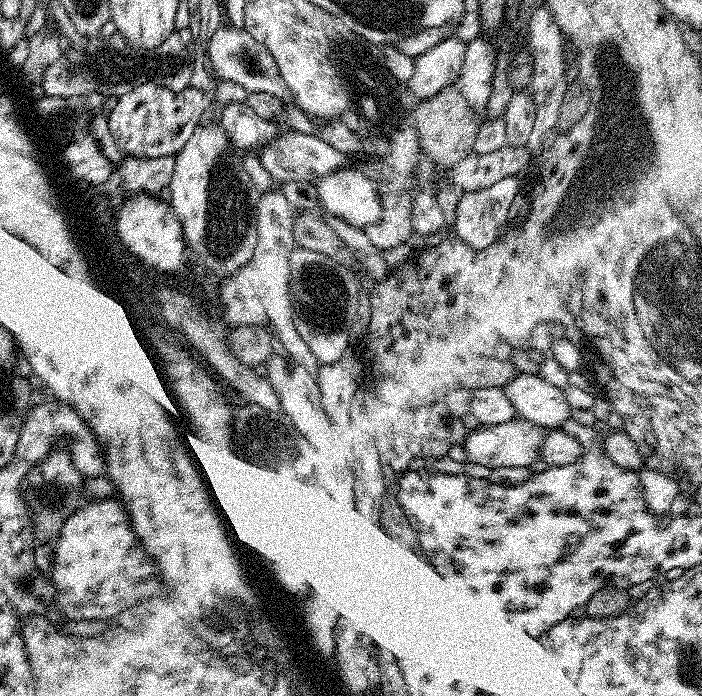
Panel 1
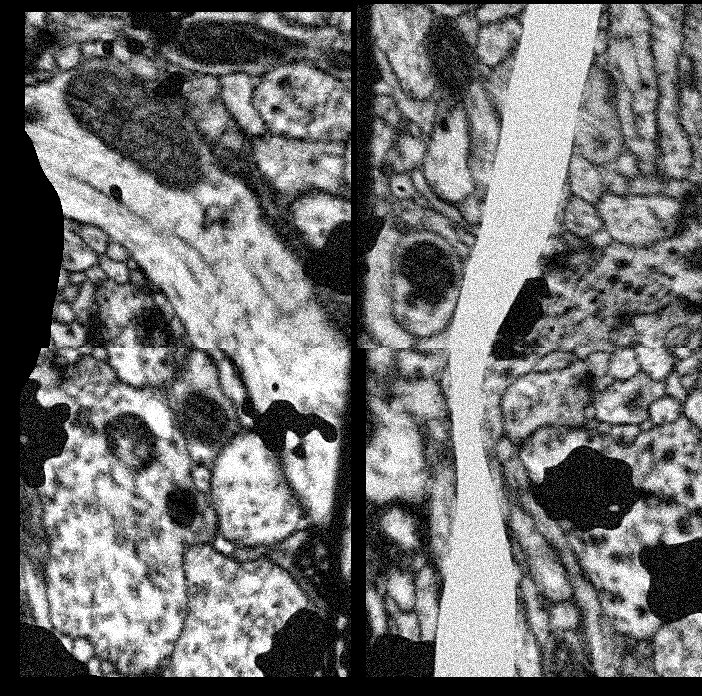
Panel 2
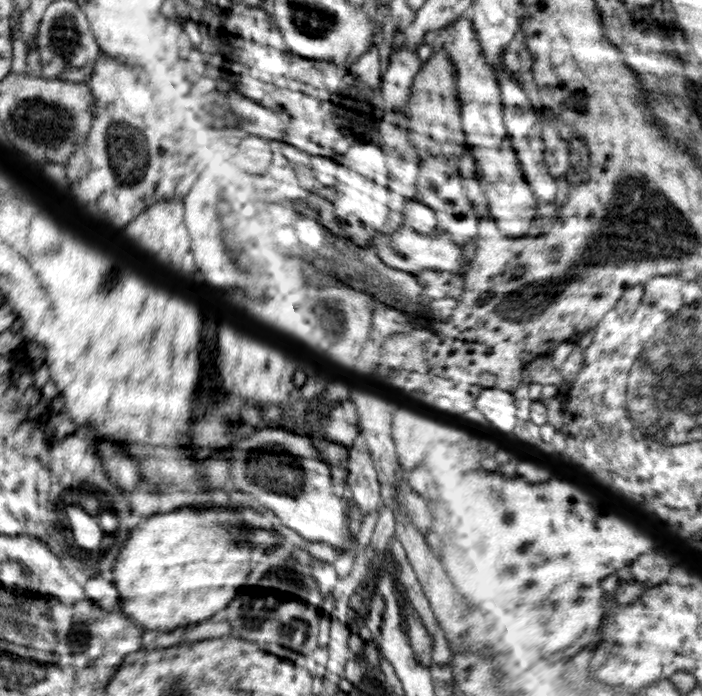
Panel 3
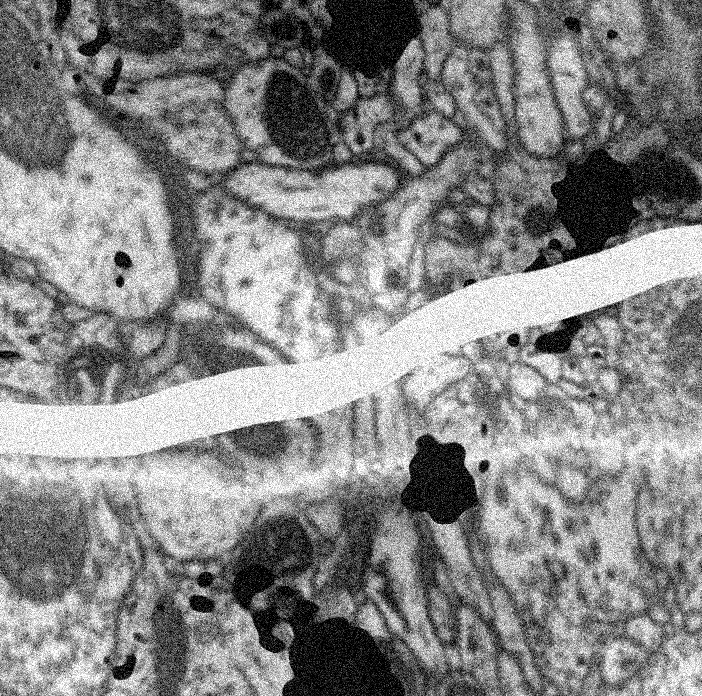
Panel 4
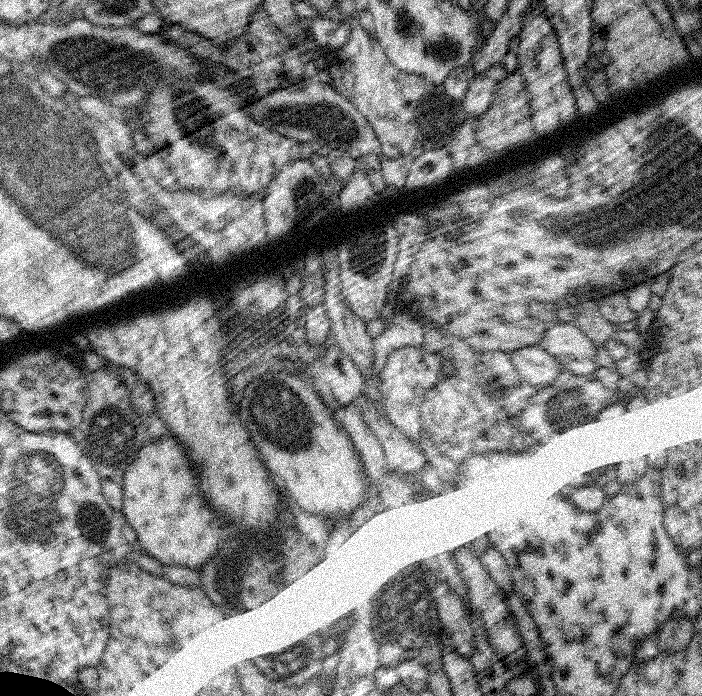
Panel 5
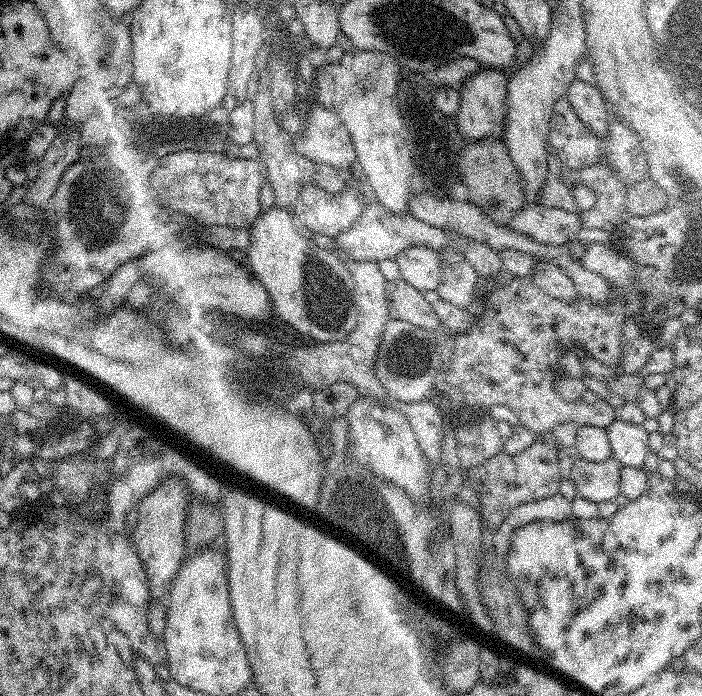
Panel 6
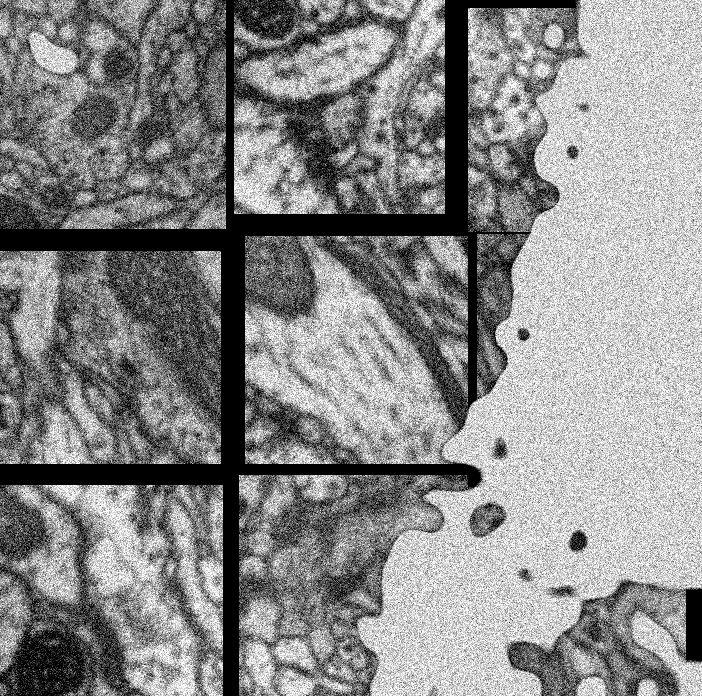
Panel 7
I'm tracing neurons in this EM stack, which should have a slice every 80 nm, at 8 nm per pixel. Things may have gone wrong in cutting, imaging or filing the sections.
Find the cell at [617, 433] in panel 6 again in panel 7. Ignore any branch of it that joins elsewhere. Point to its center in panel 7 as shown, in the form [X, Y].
[292, 651]

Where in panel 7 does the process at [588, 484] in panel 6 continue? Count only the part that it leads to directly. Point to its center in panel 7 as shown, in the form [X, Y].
[559, 14]

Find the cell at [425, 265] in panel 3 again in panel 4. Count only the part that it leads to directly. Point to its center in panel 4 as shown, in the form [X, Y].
[427, 140]

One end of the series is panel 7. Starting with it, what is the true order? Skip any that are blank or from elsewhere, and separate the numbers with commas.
7, 4, 3, 5, 2, 1, 6

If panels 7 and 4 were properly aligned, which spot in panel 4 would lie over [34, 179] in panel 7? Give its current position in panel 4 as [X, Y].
[312, 53]

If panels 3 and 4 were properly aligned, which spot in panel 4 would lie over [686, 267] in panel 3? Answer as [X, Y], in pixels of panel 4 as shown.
[690, 216]

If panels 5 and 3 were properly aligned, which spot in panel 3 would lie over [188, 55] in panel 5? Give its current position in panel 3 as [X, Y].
[124, 98]

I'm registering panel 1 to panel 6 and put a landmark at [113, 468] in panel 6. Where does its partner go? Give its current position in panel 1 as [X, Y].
[14, 439]

